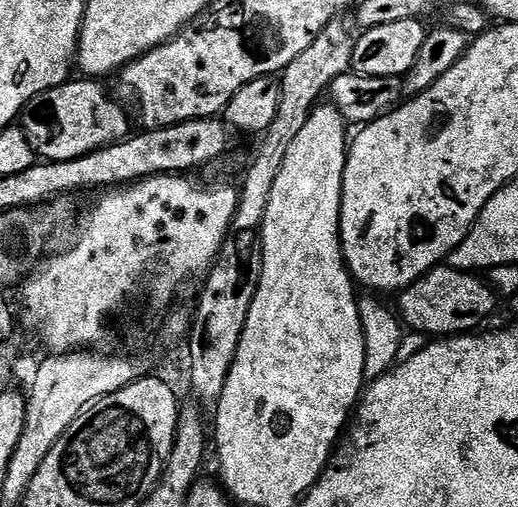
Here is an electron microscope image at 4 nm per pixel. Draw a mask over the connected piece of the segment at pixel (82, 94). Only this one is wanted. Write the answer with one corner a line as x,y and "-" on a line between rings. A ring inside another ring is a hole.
70,79
25,105
19,118
19,128
25,133
34,154
45,161
70,161
76,157
112,145
130,136
129,121
120,107
105,97
105,89
93,79

